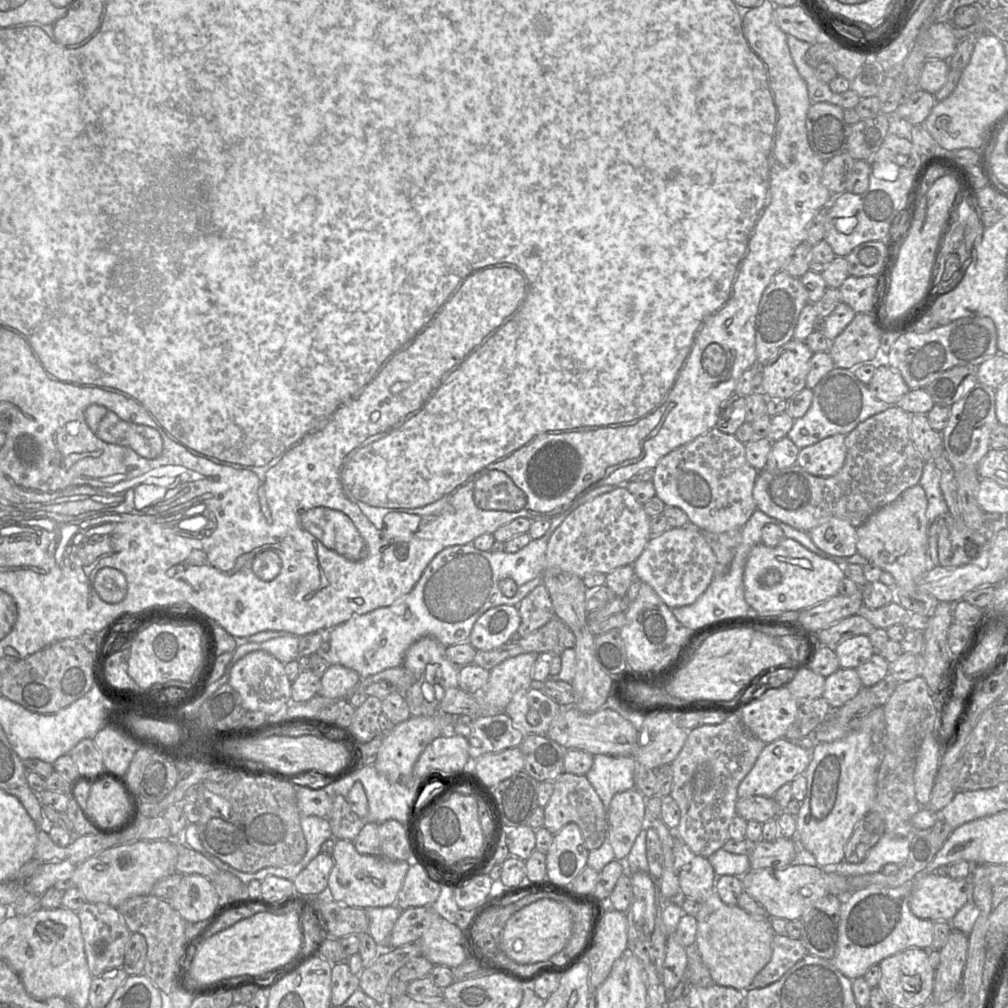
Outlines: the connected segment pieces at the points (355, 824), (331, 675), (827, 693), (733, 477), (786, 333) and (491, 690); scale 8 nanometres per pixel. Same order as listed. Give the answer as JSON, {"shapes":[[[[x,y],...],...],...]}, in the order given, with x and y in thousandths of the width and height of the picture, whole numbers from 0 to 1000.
{"shapes":[[[[329,790],[329,804],[325,810],[330,830],[351,834],[361,819],[361,814],[348,803],[341,790]]],[[[326,660],[318,672],[318,683],[314,689],[329,694],[344,694],[358,673],[356,669],[338,660]]],[[[832,663],[819,672],[815,691],[820,694],[824,704],[829,704],[846,693],[855,683],[849,664]]],[[[708,424],[700,431],[657,453],[649,465],[647,479],[651,492],[661,502],[678,506],[687,523],[694,527],[714,530],[735,526],[751,505],[747,485],[752,469],[740,456],[739,440],[735,439],[728,431],[719,431]]],[[[773,269],[759,286],[749,314],[750,360],[757,362],[772,346],[788,336],[789,325],[796,307],[803,301],[802,291],[794,276]]],[[[520,648],[506,652],[486,665],[482,681],[476,687],[476,709],[489,710],[501,706],[514,686],[528,680],[528,666],[535,649]]]]}

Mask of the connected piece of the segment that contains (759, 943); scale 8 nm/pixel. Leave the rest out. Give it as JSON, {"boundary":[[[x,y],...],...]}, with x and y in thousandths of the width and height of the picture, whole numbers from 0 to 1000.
{"boundary":[[[710,884],[695,896],[689,910],[692,916],[689,936],[709,976],[730,982],[742,981],[766,949],[769,928],[765,918],[766,910],[751,912],[732,898],[719,897]]]}

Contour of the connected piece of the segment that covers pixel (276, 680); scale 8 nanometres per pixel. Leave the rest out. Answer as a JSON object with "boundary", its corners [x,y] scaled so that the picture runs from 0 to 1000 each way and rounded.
{"boundary":[[[260,645],[248,647],[237,654],[231,660],[225,678],[237,688],[244,705],[259,705],[269,710],[289,697],[290,678],[283,668],[282,659]]]}

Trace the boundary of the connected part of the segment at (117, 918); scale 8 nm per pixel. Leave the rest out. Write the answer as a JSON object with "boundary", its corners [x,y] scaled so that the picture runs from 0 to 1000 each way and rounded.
{"boundary":[[[85,895],[76,907],[80,917],[84,947],[91,968],[97,969],[110,959],[121,959],[130,925],[117,902],[103,896]]]}

